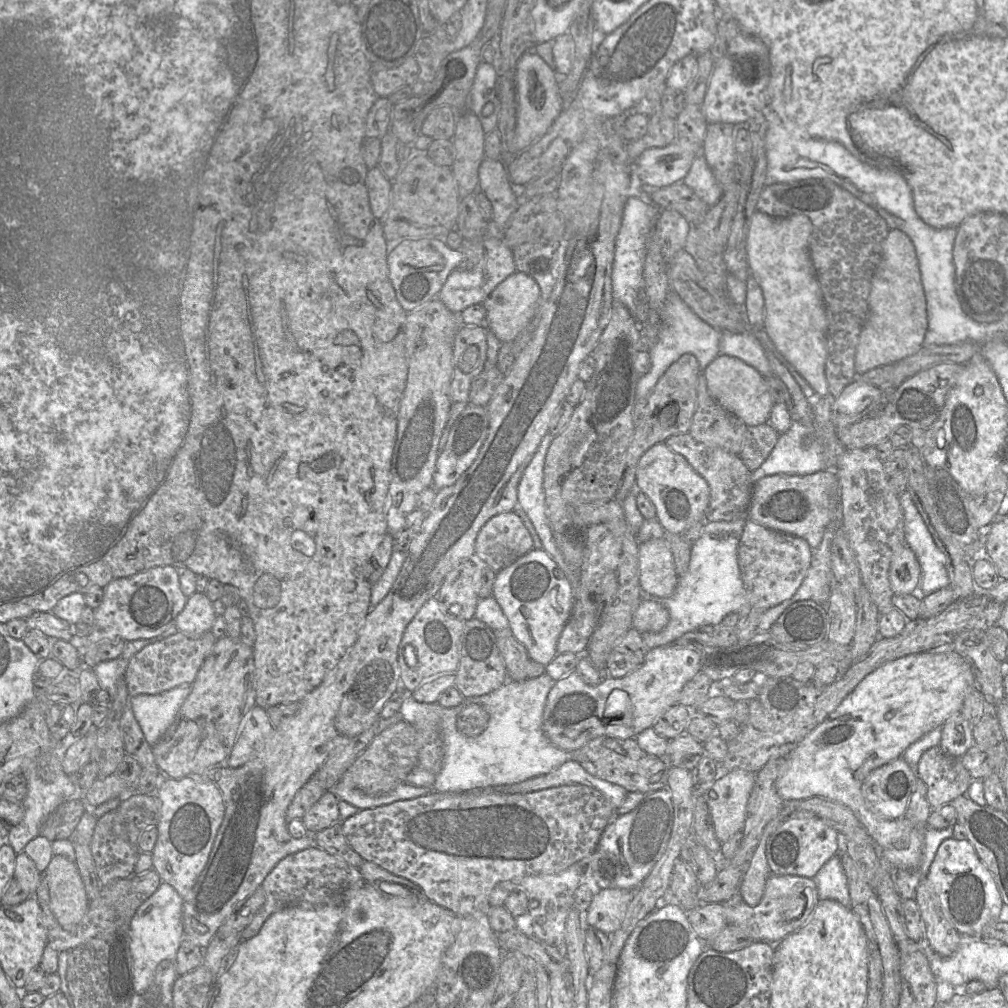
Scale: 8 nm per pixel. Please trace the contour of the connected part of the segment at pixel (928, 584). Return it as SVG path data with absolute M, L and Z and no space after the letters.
M906 489L898 497L904 517L906 544L915 553L921 568L919 587L913 595L923 599L949 586L945 556L936 545L910 492Z

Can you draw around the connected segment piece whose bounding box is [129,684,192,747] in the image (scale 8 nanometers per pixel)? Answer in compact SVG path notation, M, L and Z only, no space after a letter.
M182 684L160 694L141 694L129 698L135 719L151 747L174 722L191 689L192 684Z

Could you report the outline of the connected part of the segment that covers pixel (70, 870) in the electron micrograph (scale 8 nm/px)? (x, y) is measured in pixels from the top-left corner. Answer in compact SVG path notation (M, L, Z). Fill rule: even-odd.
M54 855L44 875L57 921L65 930L75 929L86 915L89 904L76 863L63 855Z

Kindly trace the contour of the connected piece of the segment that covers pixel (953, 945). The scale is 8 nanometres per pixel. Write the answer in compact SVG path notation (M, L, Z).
M926 877L920 880L914 900L925 925L928 946L941 957L952 956L961 944L961 934L945 917L939 899Z

